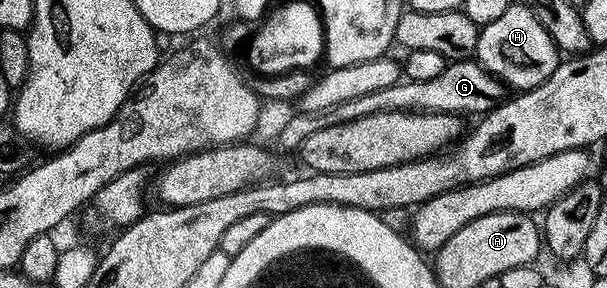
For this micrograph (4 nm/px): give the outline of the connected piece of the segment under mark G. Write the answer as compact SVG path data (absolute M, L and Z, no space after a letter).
M475 59L451 61L445 65L442 74L437 78L428 80L404 80L392 84L384 90L374 91L360 98L350 99L339 103L324 112L296 112L280 132L277 145L286 150L295 151L299 149L306 137L315 131L324 130L329 126L345 124L348 121L357 120L367 114L394 111L435 111L450 112L453 114L486 114L501 101L506 94L505 85L497 81L491 73L485 71Z

